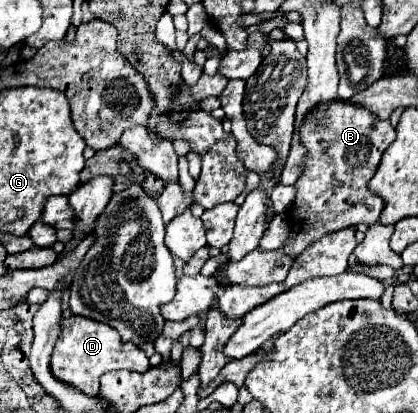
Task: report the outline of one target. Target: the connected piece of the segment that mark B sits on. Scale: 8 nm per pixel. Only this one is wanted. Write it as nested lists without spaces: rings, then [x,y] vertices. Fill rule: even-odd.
[[[335,99],[335,101],[315,105],[313,111],[309,111],[303,117],[303,125],[299,129],[299,139],[301,139],[303,147],[307,149],[307,153],[305,153],[305,167],[293,185],[297,189],[297,195],[289,209],[291,233],[289,233],[289,239],[285,241],[285,255],[289,255],[291,259],[295,259],[315,239],[319,239],[331,231],[339,231],[341,227],[359,225],[359,223],[371,227],[379,219],[383,201],[367,189],[367,183],[375,175],[381,155],[393,143],[395,129],[391,127],[389,121],[377,119],[363,105]]]

